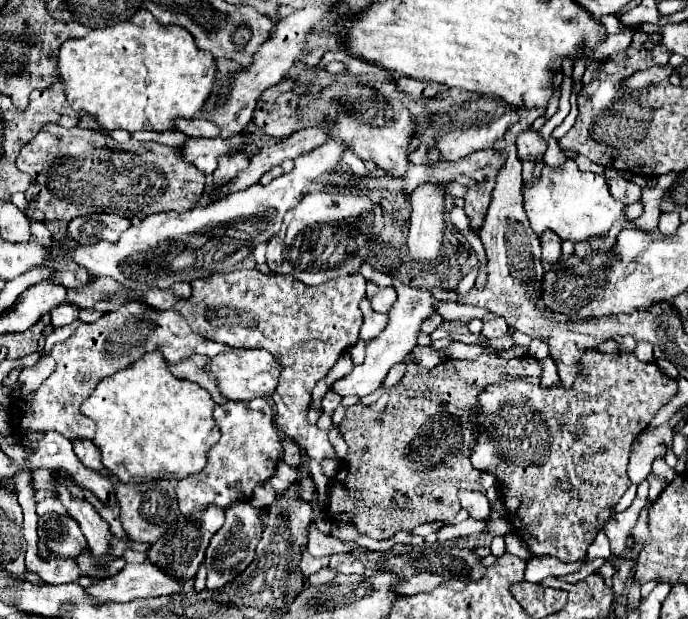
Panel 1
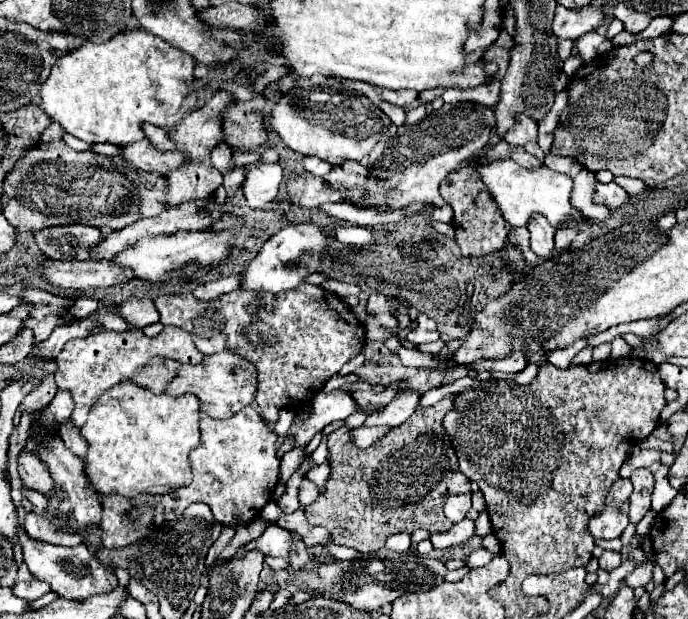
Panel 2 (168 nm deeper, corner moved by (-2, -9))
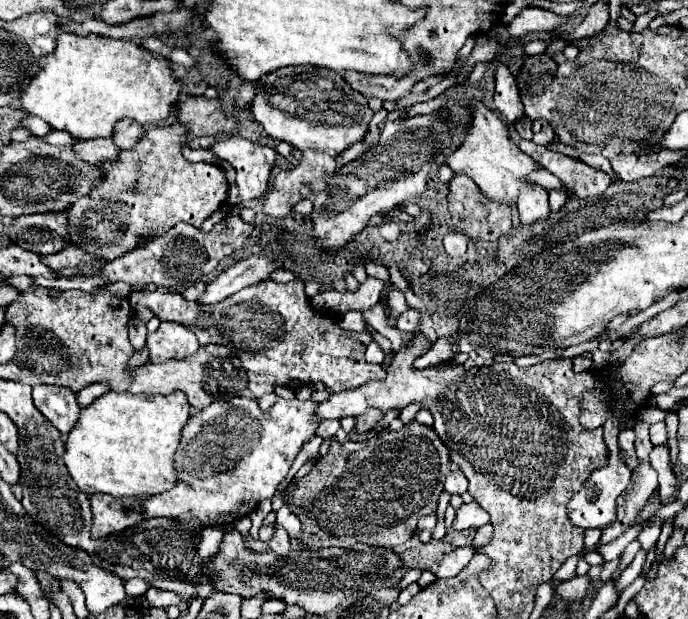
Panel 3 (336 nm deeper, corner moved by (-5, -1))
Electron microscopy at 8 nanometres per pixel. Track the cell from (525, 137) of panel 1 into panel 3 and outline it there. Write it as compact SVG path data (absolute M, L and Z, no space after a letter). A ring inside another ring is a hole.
M497 62L493 102L495 102L495 108L503 114L505 122L509 126L513 126L523 116L523 104L521 104L521 98L519 98L517 82L503 62Z

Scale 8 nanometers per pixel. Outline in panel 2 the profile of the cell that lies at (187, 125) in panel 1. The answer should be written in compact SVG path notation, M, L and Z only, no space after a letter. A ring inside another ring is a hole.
M144 124L144 132L146 138L150 138L150 142L160 148L160 150L176 150L176 142L170 138L170 134L164 128L158 128L154 124Z

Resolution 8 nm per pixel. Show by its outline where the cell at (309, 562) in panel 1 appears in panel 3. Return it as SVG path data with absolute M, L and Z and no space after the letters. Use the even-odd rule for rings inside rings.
M275 526L275 534L273 534L273 538L269 540L269 548L273 550L273 552L277 552L277 554L289 554L289 550L291 550L291 538L289 538L289 534L285 532L285 528L283 526Z

